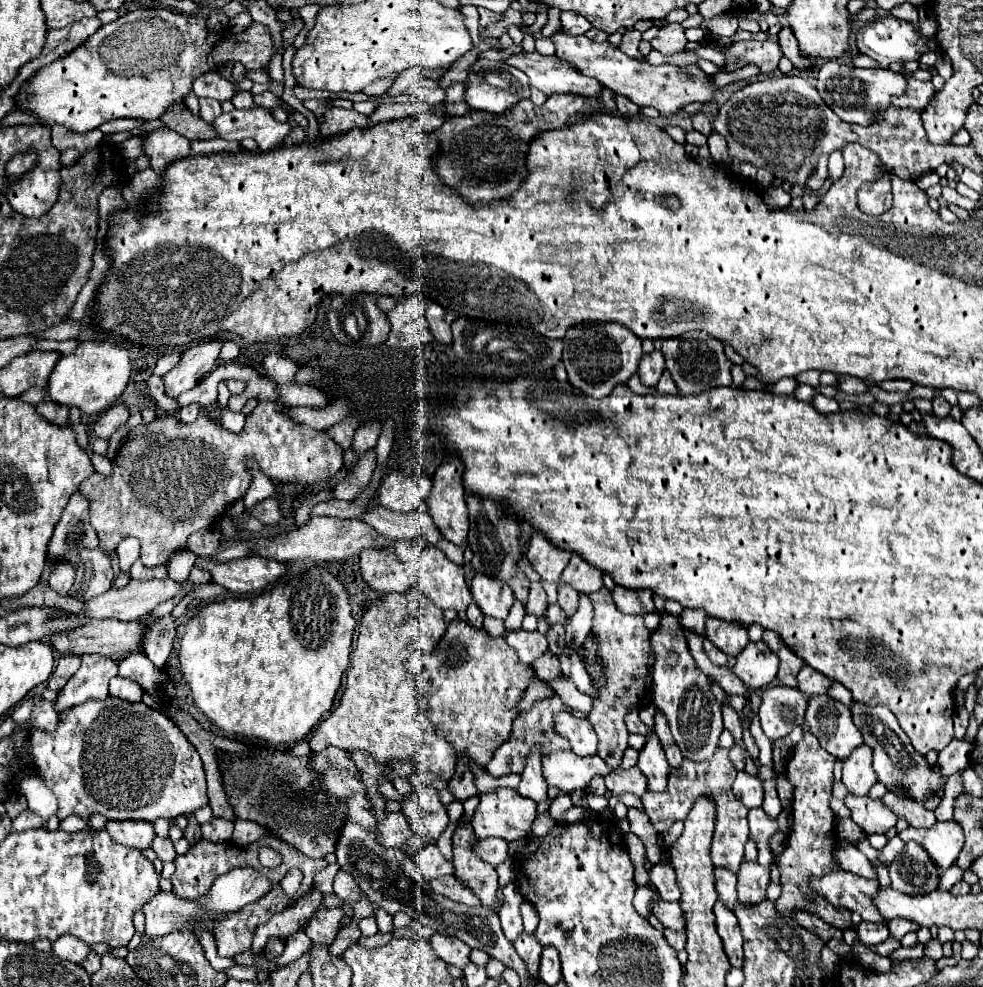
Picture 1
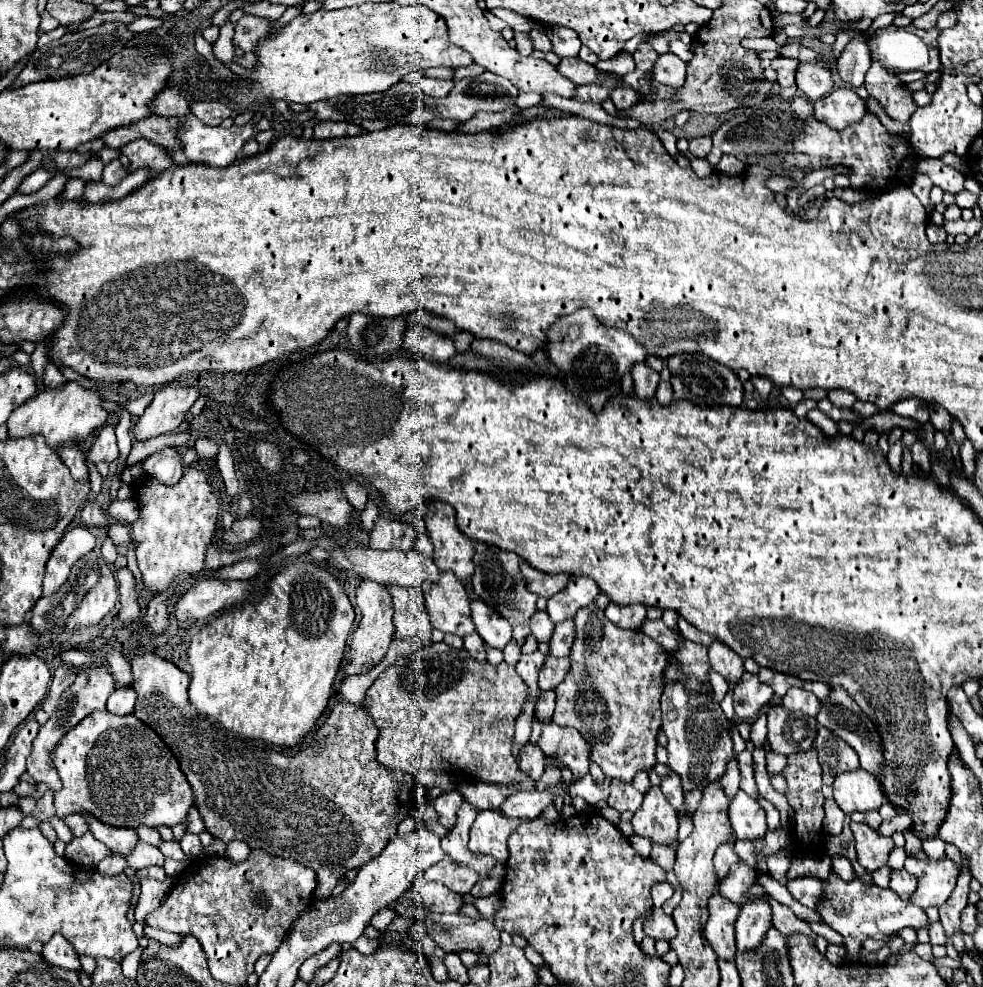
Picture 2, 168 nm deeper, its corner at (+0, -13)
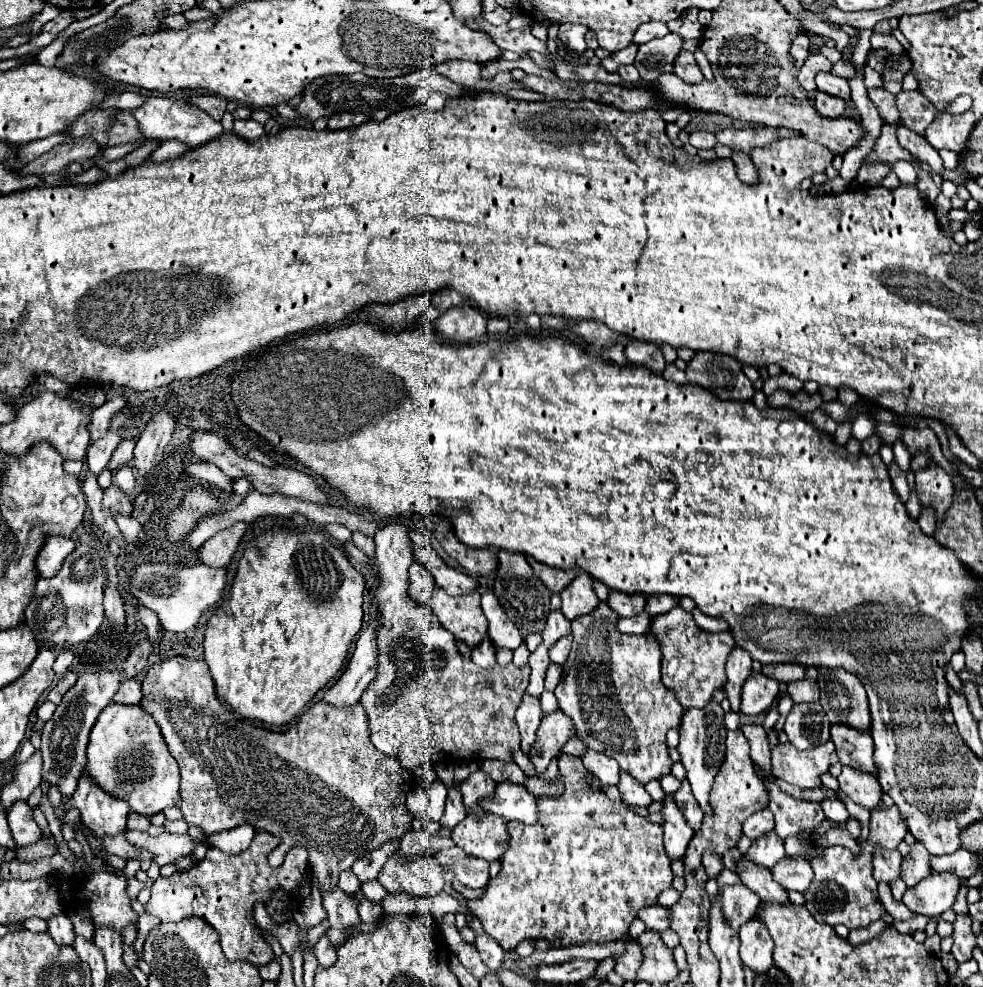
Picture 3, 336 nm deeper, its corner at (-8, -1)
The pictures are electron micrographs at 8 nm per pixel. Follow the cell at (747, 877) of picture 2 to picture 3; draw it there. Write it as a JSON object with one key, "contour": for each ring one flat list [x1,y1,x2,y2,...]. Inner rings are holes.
{"contour":[[770,833,766,837,756,839,750,849,744,853,744,857,748,857,748,861,772,869,772,865,776,865,780,859,786,857,784,853,784,843,776,833]]}

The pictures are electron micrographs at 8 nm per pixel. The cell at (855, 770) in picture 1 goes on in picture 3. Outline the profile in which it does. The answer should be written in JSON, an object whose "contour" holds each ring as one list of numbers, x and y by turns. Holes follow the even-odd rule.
{"contour":[[842,767,842,773,838,775,838,783,844,795,848,795,854,803,870,811,880,803,884,793,880,789,878,779,872,773,860,773,858,769,852,767]]}

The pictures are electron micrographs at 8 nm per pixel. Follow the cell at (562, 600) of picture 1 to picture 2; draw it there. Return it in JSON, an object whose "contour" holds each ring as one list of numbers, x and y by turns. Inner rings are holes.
{"contour":[[562,621,554,629,554,635,550,639,548,655,552,655,552,657,568,657,570,647,572,647,572,621]]}

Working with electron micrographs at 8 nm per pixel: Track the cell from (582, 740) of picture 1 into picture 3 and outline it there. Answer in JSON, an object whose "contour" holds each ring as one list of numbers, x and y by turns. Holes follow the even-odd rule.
{"contour":[[560,709,554,713,548,713,542,717,540,729,538,729,538,739,534,743,534,749,530,751,530,761,534,767,544,773,550,759,562,751,566,741,576,737,576,729,572,725,572,719,568,719]]}

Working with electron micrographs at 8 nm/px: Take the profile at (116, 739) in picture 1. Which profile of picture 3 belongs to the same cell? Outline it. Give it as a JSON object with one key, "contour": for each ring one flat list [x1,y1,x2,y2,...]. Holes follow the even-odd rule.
{"contour":[[110,703,90,731,84,773,108,795,122,799,134,813,156,815,180,803,180,771,154,717,140,705]]}

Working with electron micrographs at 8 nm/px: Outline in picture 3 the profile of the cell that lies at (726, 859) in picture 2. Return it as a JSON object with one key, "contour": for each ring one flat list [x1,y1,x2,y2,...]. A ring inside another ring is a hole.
{"contour":[[709,851,703,854,702,864,706,871,708,871,710,877,718,877,718,875,720,875,720,869,724,869,722,857,716,853,710,853]]}

